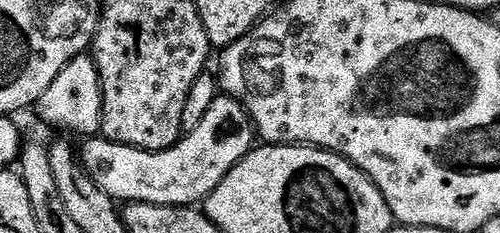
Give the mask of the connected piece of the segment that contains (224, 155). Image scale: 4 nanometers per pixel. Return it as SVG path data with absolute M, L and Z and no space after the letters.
M220 95L214 99L212 107L204 115L204 120L196 129L187 132L178 143L164 151L145 151L139 147L129 147L123 143L113 143L105 137L90 137L80 147L80 162L90 174L90 179L108 193L108 197L123 204L148 203L156 207L184 207L195 206L205 202L220 181L253 150L256 141L256 132L250 115L241 103L230 96Z

